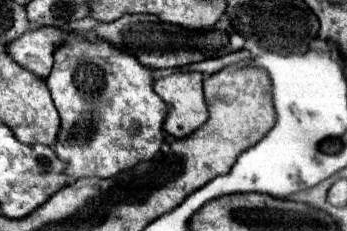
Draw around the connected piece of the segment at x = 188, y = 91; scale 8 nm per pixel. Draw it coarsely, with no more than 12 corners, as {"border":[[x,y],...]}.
{"border":[[200,72],[154,82],[164,130],[186,138],[208,120]]}

